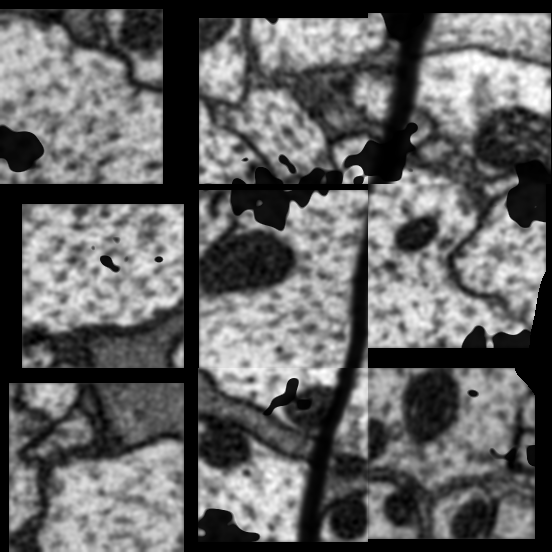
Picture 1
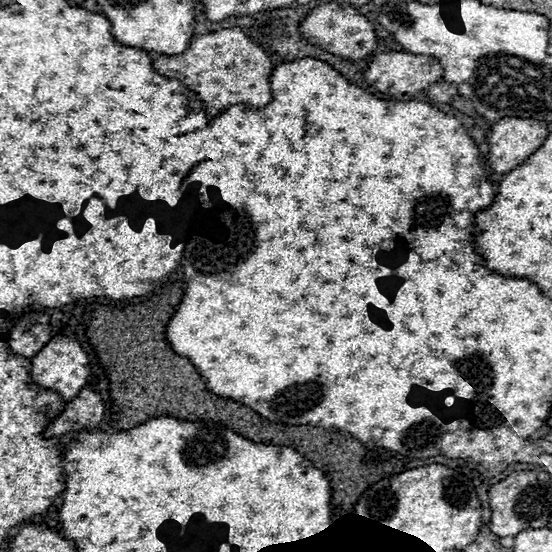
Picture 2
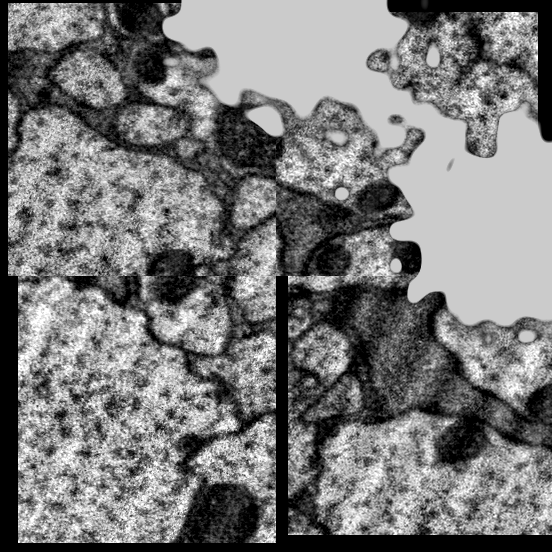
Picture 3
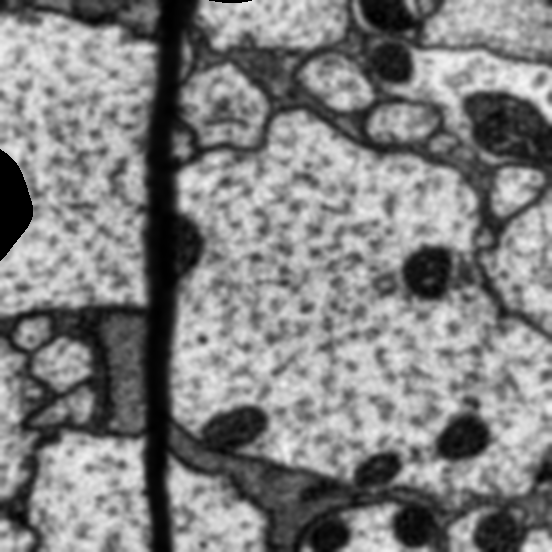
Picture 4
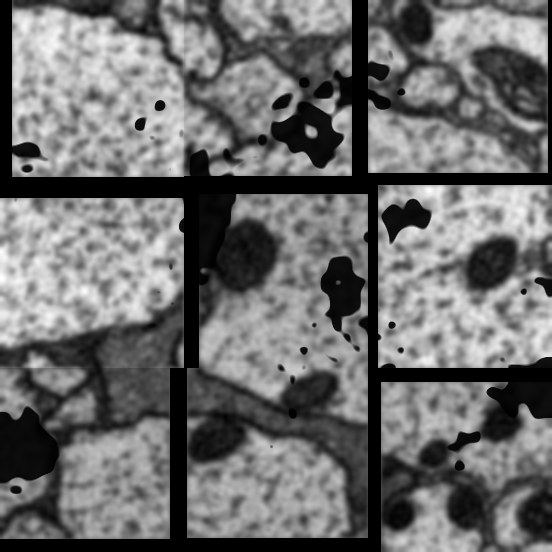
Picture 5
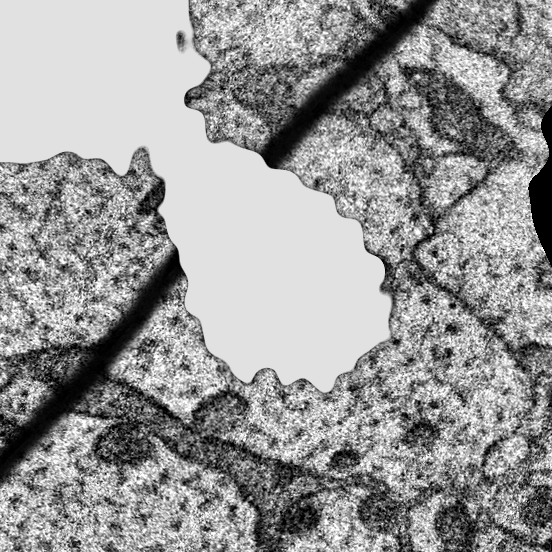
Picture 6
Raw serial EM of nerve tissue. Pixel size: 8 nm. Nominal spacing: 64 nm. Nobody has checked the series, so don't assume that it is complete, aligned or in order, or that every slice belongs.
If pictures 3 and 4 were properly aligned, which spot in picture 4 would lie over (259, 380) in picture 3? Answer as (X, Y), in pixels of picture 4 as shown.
(219, 109)

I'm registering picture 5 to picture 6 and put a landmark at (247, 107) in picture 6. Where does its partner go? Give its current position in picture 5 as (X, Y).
(285, 72)

